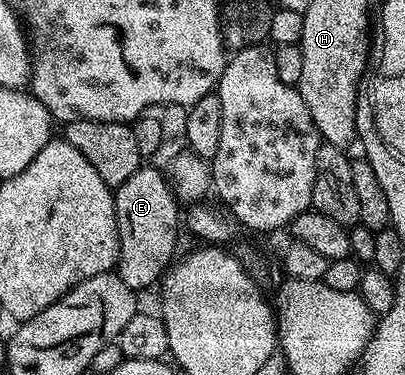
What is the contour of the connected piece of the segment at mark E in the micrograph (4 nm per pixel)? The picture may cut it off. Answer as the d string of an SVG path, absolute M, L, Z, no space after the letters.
M141 167L114 191L116 222L120 250L116 256L115 272L133 291L148 289L169 272L176 253L176 240L182 233L182 209L161 170Z

